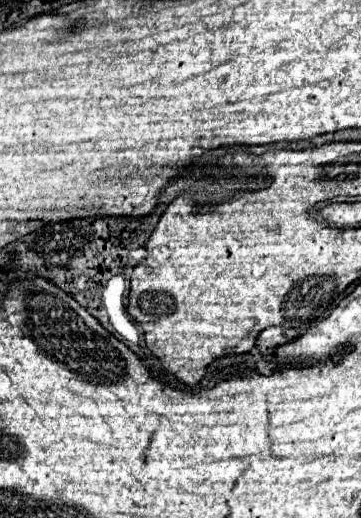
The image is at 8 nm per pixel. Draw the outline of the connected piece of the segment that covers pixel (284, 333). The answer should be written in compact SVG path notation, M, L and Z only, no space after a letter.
M271 326L267 330L263 330L257 338L257 350L263 354L263 356L273 356L275 350L281 346L281 344L287 344L291 340L295 340L297 336L301 336L299 330L293 330L293 328L283 328L283 326Z

